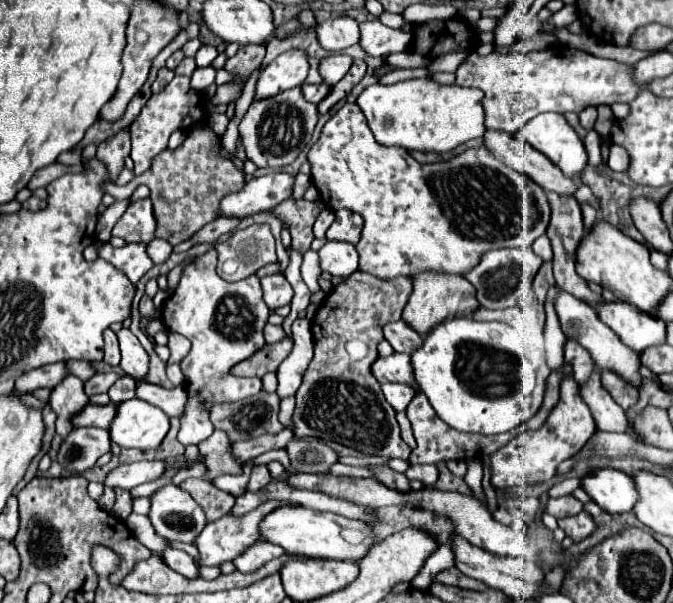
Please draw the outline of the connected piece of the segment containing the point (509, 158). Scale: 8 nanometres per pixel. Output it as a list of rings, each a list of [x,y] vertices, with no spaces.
[[[496,130],[484,134],[484,144],[504,164],[530,176],[546,192],[556,192],[560,196],[574,194],[574,182],[570,182],[570,178],[566,178],[562,170],[558,170],[558,166],[554,166],[542,152],[534,150],[530,144],[520,144],[514,136]]]

